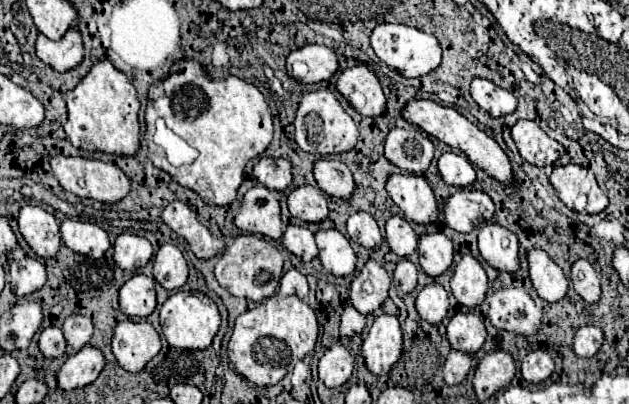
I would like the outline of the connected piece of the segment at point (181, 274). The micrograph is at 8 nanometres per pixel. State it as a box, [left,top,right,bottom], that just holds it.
[153,244,187,290]

